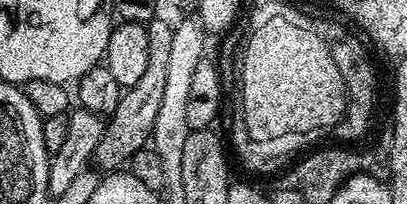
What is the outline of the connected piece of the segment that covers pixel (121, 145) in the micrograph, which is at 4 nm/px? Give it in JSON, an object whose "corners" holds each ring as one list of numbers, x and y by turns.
{"corners":[[151,24,148,29,148,67,144,67,144,75,136,79,134,86,123,92,116,111,109,114,105,122,100,143,96,143,92,161,99,170,110,171,121,166,118,165,121,161,129,162,136,152,145,150,150,141,150,133,154,130,156,121,156,111,160,111,160,99,164,97,164,75,168,73,168,47,172,47,174,34,169,24,153,25]]}

